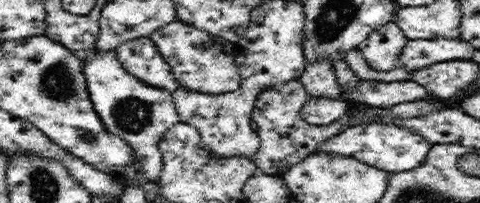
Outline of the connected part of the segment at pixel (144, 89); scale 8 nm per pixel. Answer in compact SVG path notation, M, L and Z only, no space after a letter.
M114 51L92 55L92 59L83 65L82 72L97 117L110 134L127 143L137 173L141 173L145 181L155 183L162 168L162 155L158 143L165 132L180 120L172 94L133 77L121 67Z

